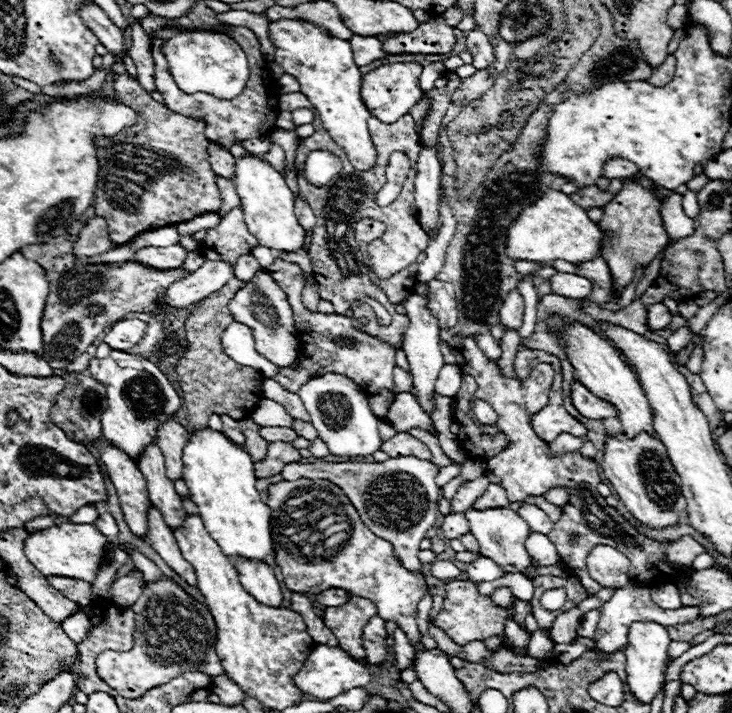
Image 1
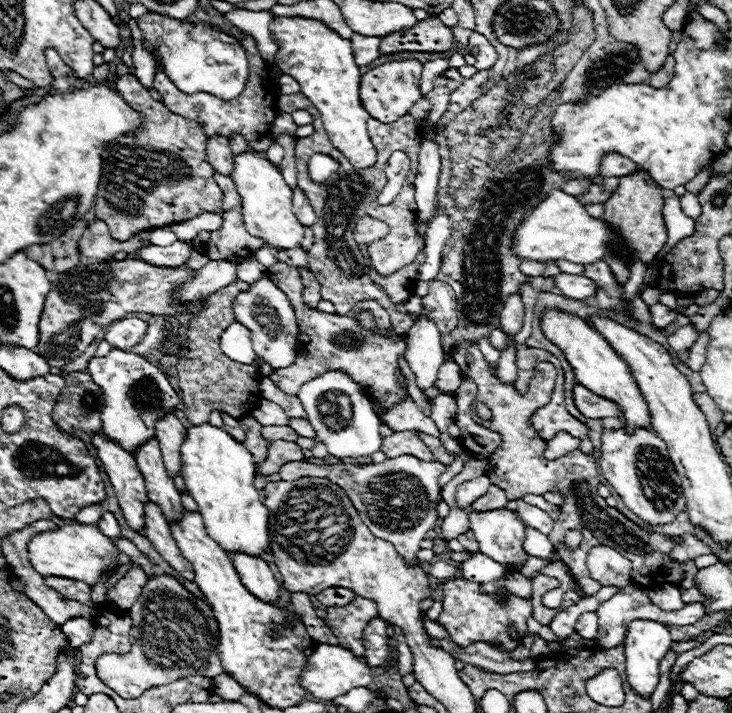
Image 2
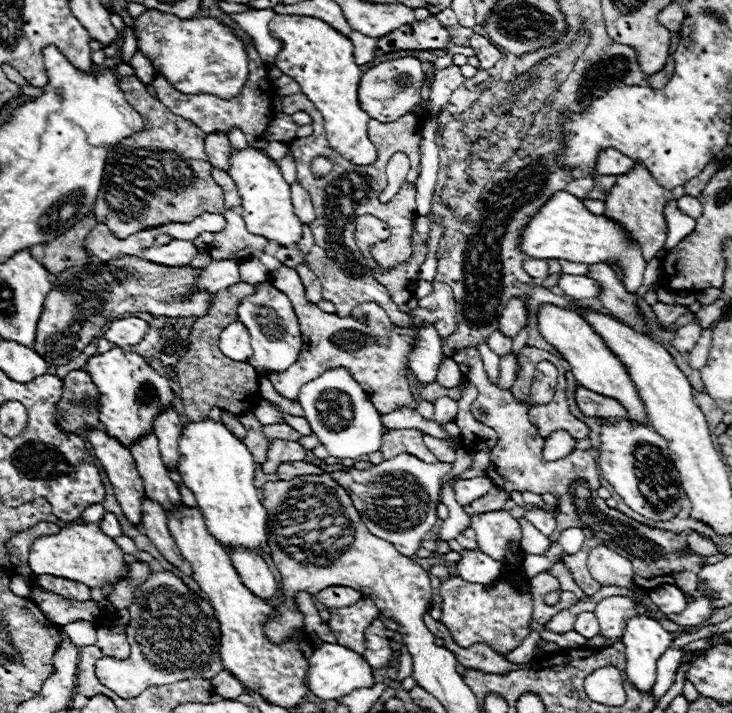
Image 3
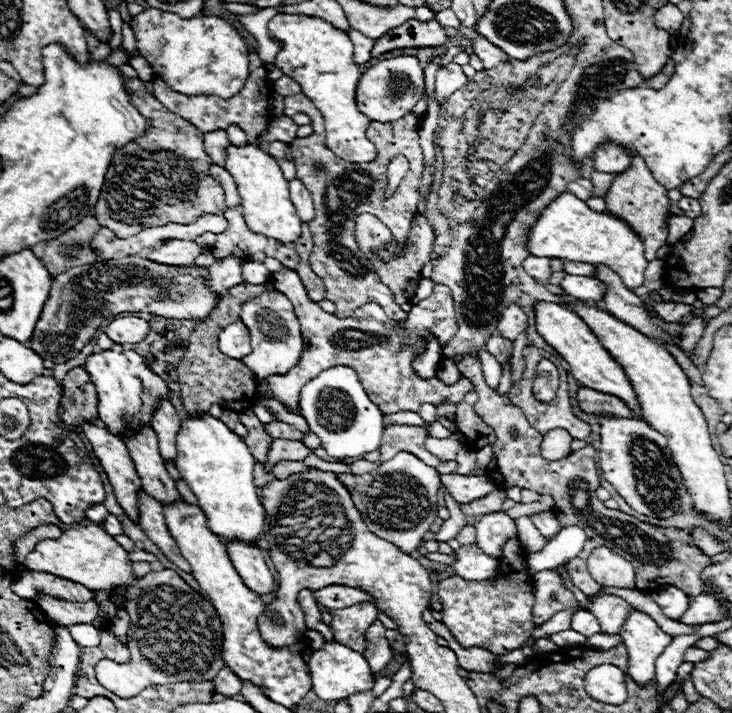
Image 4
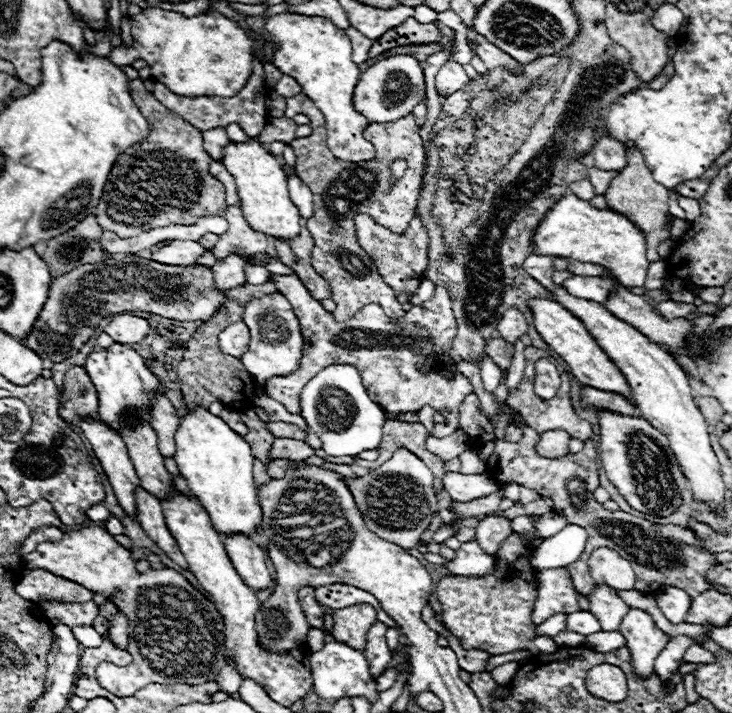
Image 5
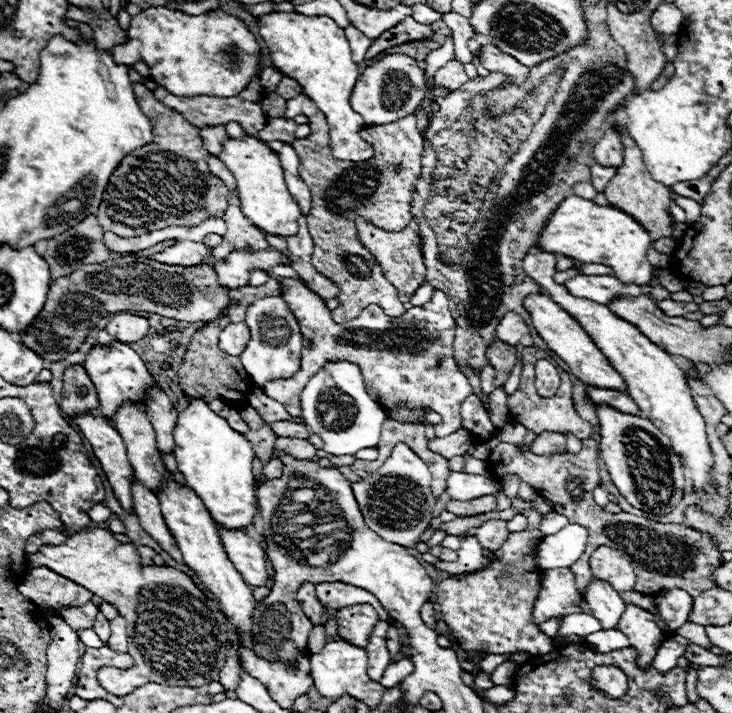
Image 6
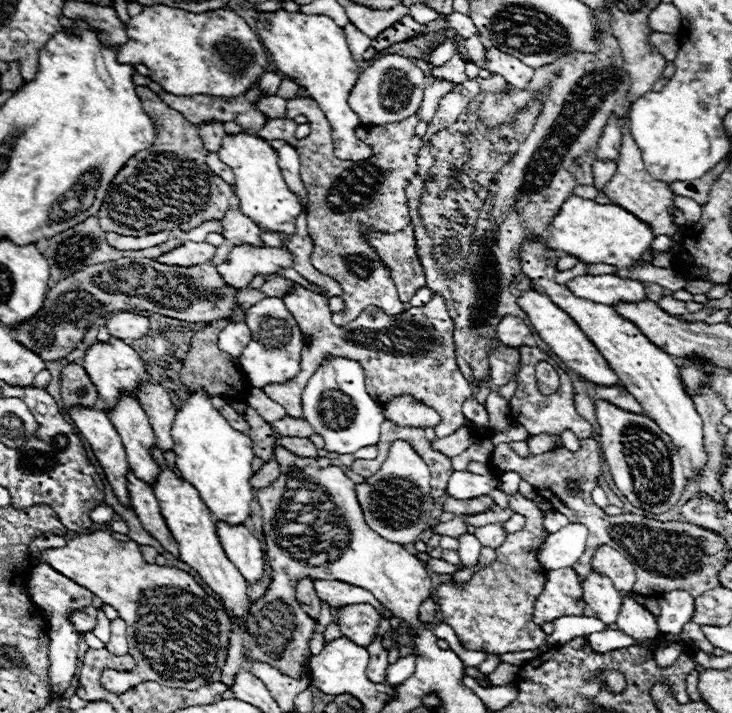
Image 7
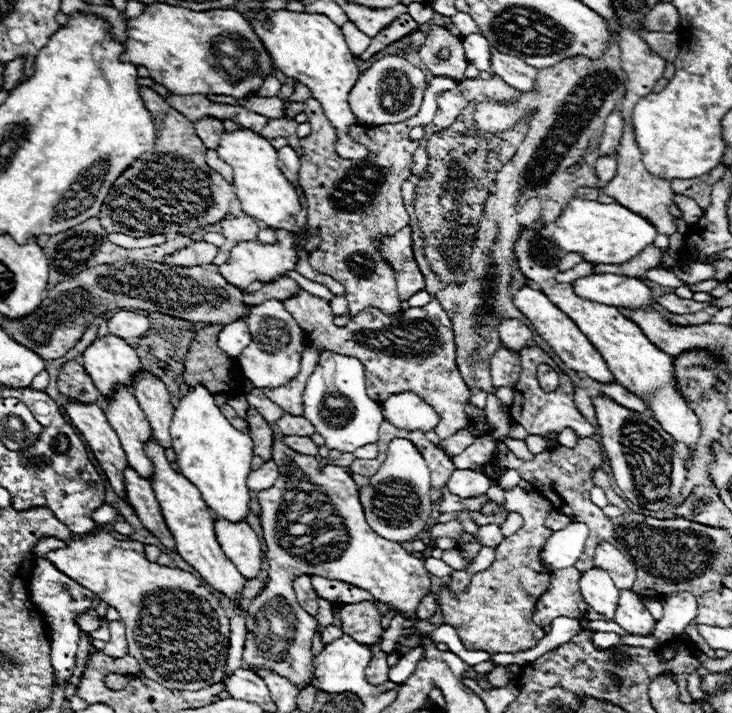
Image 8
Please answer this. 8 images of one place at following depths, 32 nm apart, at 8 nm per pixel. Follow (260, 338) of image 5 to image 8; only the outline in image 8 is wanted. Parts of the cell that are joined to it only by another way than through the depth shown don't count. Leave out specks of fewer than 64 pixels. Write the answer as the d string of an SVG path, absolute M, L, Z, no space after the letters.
M272 298L252 306L246 322L252 334L252 342L238 356L242 374L252 382L254 388L282 386L284 382L292 380L300 370L300 354L304 350L304 332L296 324L292 314L284 308L280 300Z

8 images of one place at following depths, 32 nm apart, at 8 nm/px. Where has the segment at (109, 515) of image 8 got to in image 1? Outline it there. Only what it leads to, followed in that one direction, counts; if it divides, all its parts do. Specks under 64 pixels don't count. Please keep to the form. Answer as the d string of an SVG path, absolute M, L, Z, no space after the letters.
M82 506L80 510L76 510L76 514L72 514L68 520L72 524L94 524L98 518L98 510L94 506Z

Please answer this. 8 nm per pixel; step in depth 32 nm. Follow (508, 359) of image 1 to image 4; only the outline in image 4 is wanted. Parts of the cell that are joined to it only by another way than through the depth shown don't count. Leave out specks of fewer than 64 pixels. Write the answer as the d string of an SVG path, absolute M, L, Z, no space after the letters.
M512 358L502 366L502 378L500 378L500 384L498 384L498 390L500 394L506 394L512 386Z

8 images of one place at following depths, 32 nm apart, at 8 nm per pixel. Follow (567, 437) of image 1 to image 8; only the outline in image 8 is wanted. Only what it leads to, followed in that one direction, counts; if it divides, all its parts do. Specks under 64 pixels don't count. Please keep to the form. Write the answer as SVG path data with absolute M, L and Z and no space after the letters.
M530 434L524 442L526 442L526 446L528 446L528 450L530 450L532 454L542 454L542 452L552 450L552 448L558 446L556 440L548 440L548 438L544 438L544 436L532 436L532 434Z

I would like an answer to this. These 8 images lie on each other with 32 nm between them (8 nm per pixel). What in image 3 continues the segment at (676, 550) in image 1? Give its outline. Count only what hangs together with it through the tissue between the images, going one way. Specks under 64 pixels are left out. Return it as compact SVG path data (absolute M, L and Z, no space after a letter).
M692 532L692 534L688 536L686 544L688 544L688 548L690 548L694 554L698 554L698 556L712 556L712 554L716 554L716 546L714 546L710 540L706 540L706 538L702 538L700 534L696 534L696 532Z

